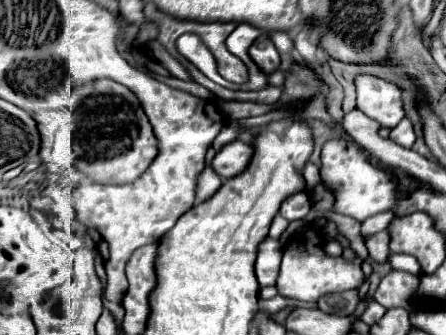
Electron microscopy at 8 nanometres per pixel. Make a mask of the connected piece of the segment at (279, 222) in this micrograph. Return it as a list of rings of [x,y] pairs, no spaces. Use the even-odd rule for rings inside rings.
[[[276,215],[276,217],[274,217],[274,221],[272,221],[272,225],[270,225],[270,233],[268,233],[268,235],[270,235],[272,239],[278,239],[278,237],[284,233],[284,229],[286,229],[286,227],[288,227],[288,221],[286,221],[284,217]]]

